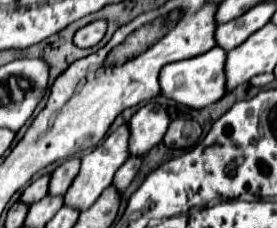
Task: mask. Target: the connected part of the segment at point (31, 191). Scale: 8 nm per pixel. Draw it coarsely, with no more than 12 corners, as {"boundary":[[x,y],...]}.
{"boundary":[[50,175],[32,181],[20,195],[20,203],[32,205],[46,197]]}

